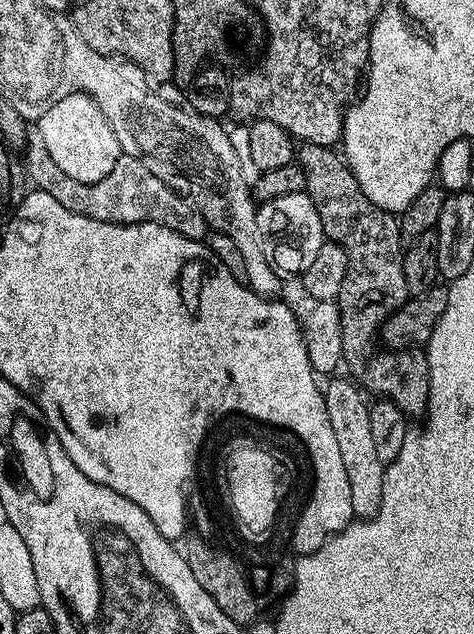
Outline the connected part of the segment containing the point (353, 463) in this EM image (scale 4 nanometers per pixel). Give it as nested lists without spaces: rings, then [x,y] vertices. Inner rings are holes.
[[[337,374],[330,380],[333,381],[329,385],[326,383],[323,388],[327,419],[331,422],[331,431],[335,434],[339,454],[343,454],[343,467],[347,470],[347,482],[351,482],[353,514],[357,518],[371,518],[381,505],[386,465],[381,464],[379,454],[375,454],[375,445],[371,439],[369,404],[367,400],[364,400],[366,397],[362,389],[352,379],[344,380],[341,374]]]

